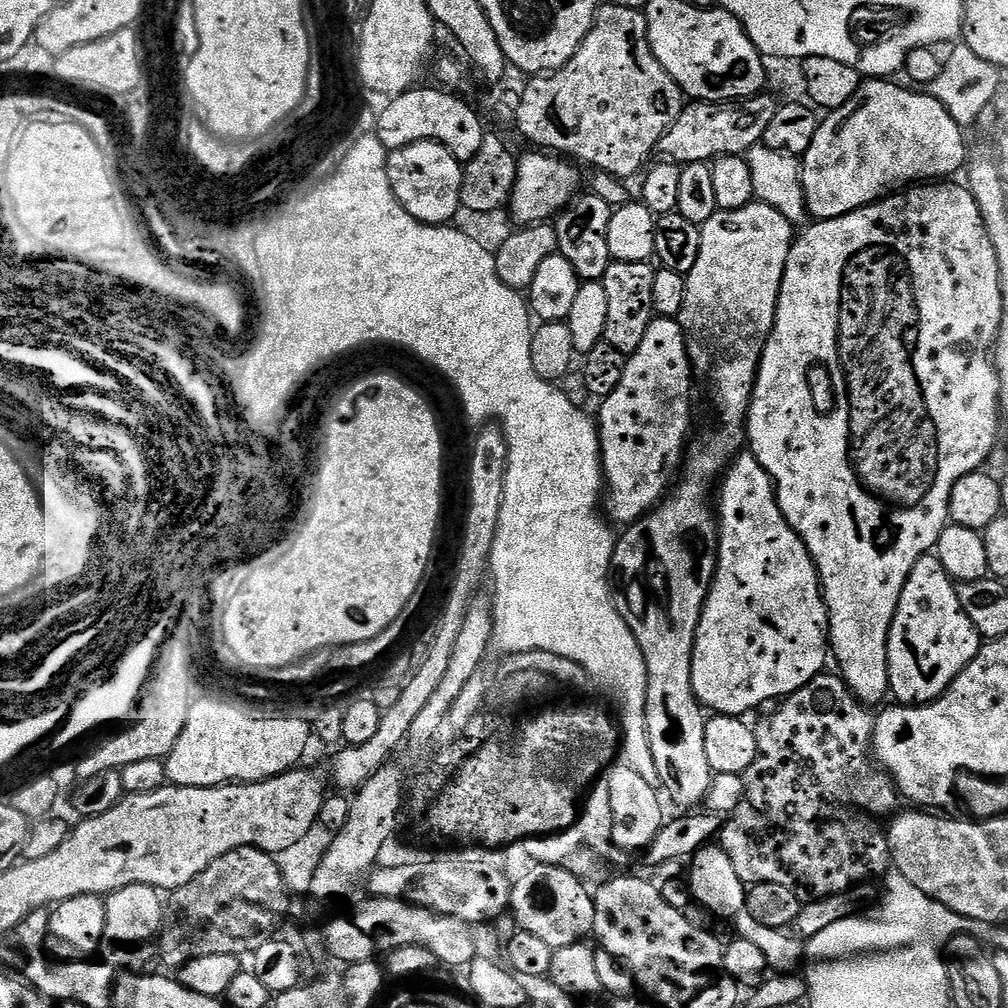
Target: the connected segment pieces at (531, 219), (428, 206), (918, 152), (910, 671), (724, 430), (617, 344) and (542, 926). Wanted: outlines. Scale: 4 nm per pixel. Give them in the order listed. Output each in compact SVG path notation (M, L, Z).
M544 150L528 151L532 152L519 157L518 174L510 201L510 213L512 212L513 225L516 226L551 221L576 199L582 188L581 169L571 159Z
M433 140L414 142L388 154L390 190L394 190L404 209L423 224L444 226L455 221L452 219L455 218L456 212L461 211L463 173L462 161L454 158L454 154L446 146Z
M865 79L846 106L831 109L825 115L828 117L817 123L814 142L810 142L805 150L800 170L808 216L813 221L842 218L854 210L883 200L905 186L932 182L937 178L952 178L960 167L960 171L965 167L970 156L970 152L964 149L965 133L947 112L946 106L929 96L927 91L899 88L892 83L896 82Z
M935 554L918 558L894 622L890 626L888 639L888 686L891 695L902 704L931 704L954 682L958 674L980 653L982 638L974 630L974 622L966 618L962 602L958 602L956 584L946 574L942 562Z
M759 202L738 210L718 210L707 224L700 225L702 246L698 246L698 258L684 277L686 302L682 302L678 319L688 342L688 357L692 359L693 369L699 375L701 372L708 376L712 383L712 396L716 399L720 425L697 440L695 437L687 445L682 471L670 491L652 511L619 533L612 555L610 580L614 585L616 609L622 614L626 626L630 626L646 662L646 726L650 754L654 754L654 766L658 766L663 791L668 791L673 802L681 804L684 810L691 809L696 806L691 804L699 800L701 803L707 797L714 775L710 762L706 762L706 712L692 693L692 655L696 631L704 600L716 577L716 559L720 557L720 525L714 507L714 489L746 440L752 387L756 385L760 356L774 330L782 278L794 243L792 228L793 221L774 210L774 206Z
M613 260L604 275L602 283L606 290L607 309L603 343L614 346L614 350L622 350L624 356L632 356L634 350L642 346L642 338L646 338L646 330L652 325L655 273L656 268L648 262Z
M533 863L520 877L515 877L512 886L511 915L523 931L542 938L554 950L562 946L579 944L588 936L593 935L594 906L596 905L593 893L587 892L584 888L587 888L585 881L579 880L574 874L570 874L558 866Z

